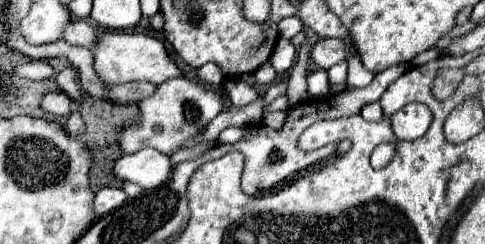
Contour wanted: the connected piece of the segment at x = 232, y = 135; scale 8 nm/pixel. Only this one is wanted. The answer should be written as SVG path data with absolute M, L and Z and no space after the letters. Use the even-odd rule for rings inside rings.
M232 126L223 130L220 133L218 139L224 143L237 142L245 136L246 132L248 132L248 127L246 126L243 127Z

